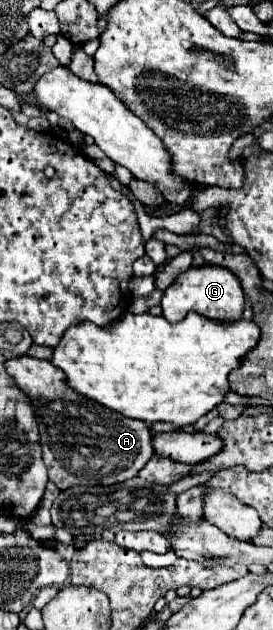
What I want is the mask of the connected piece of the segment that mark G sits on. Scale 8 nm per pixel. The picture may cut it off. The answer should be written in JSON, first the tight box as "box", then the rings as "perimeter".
{"box":[162,266,244,322],"perimeter":[[[200,266],[200,268],[188,268],[182,272],[164,292],[162,298],[162,314],[170,322],[180,322],[186,318],[188,312],[198,312],[202,316],[208,316],[212,320],[220,322],[234,322],[242,318],[244,310],[244,292],[240,286],[240,280],[222,266]]]}

